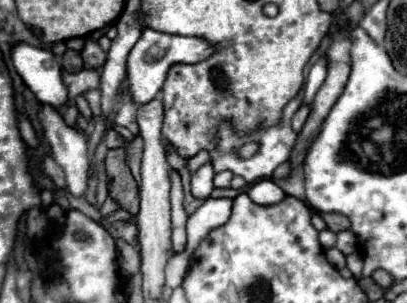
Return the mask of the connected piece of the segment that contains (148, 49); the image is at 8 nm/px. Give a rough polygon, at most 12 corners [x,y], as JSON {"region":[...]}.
{"region":[[145,28],[127,58],[137,104],[153,100],[177,64],[213,54],[201,38]]}

